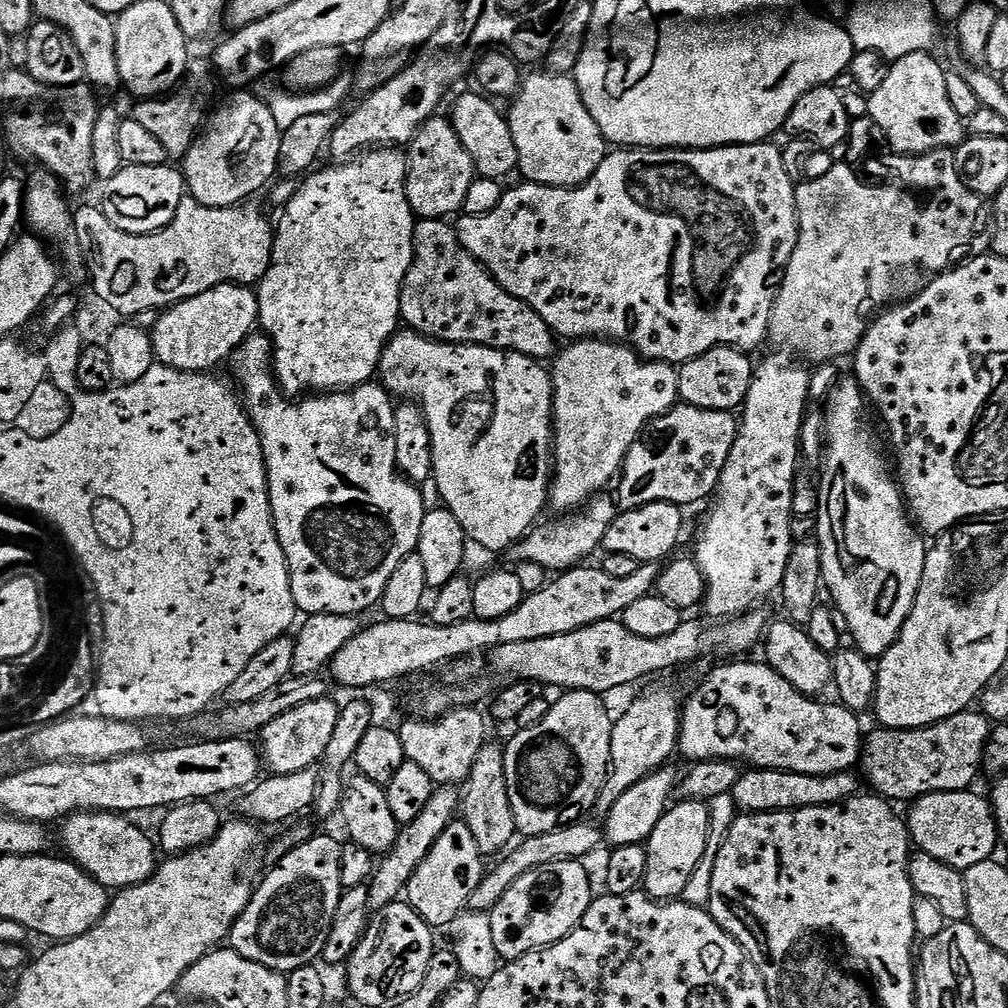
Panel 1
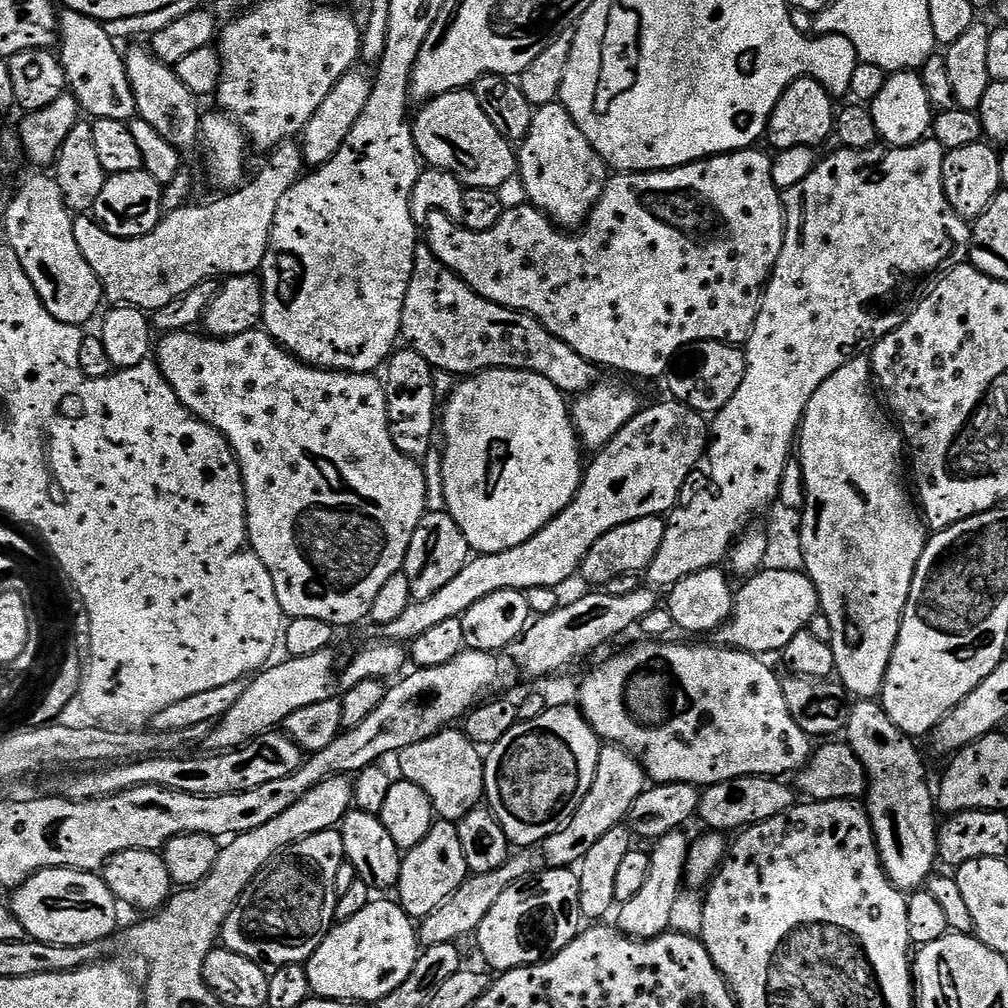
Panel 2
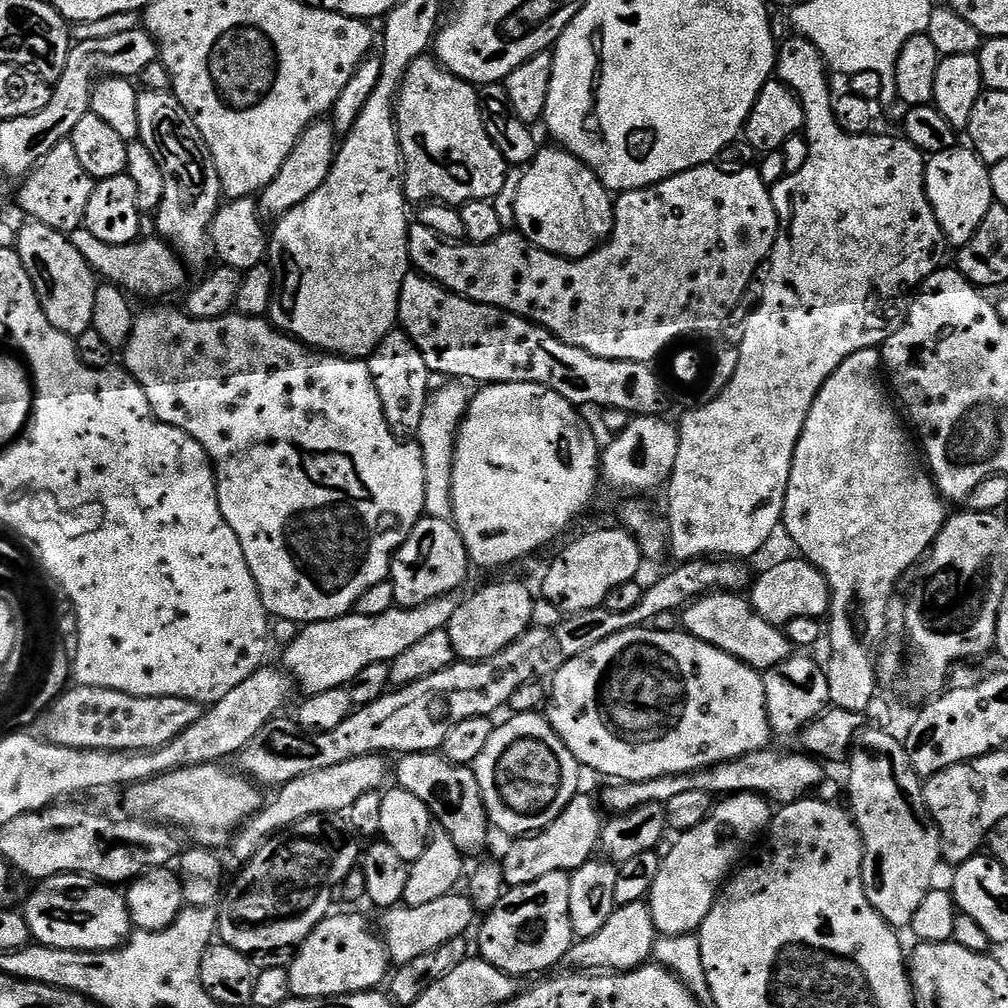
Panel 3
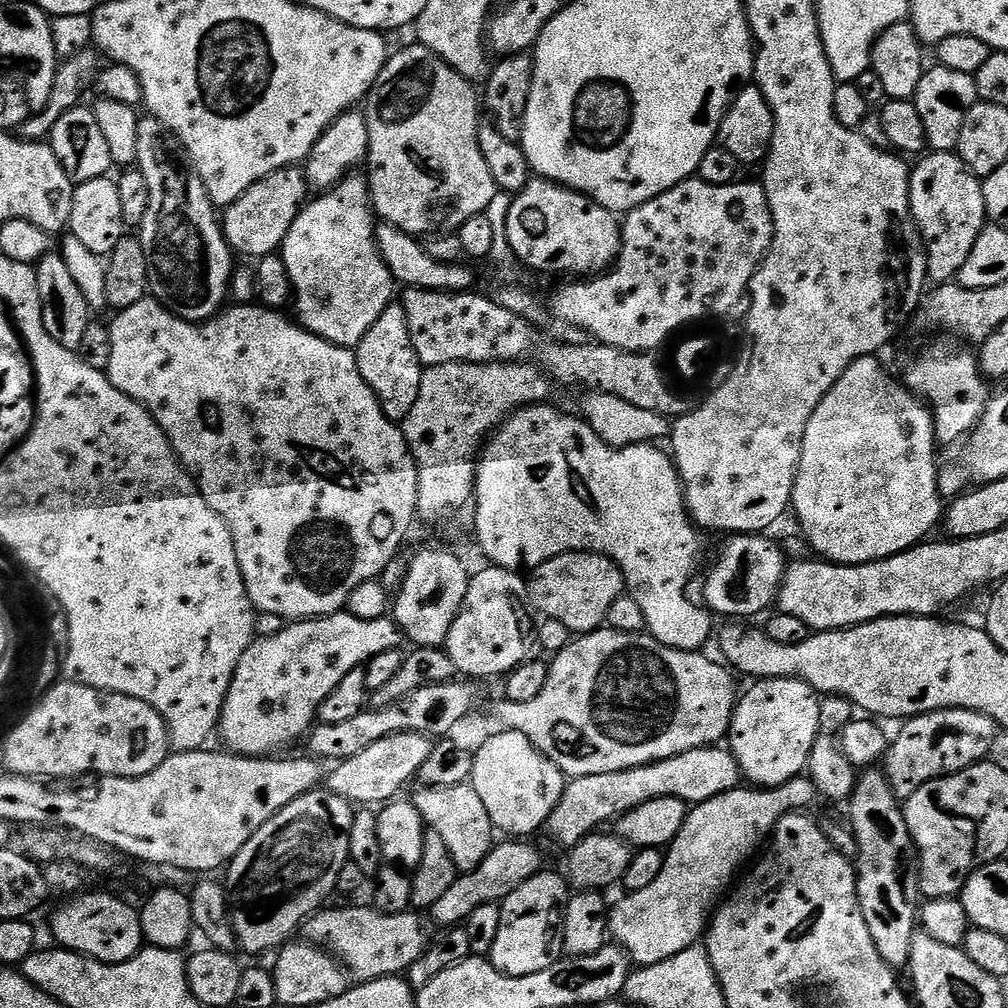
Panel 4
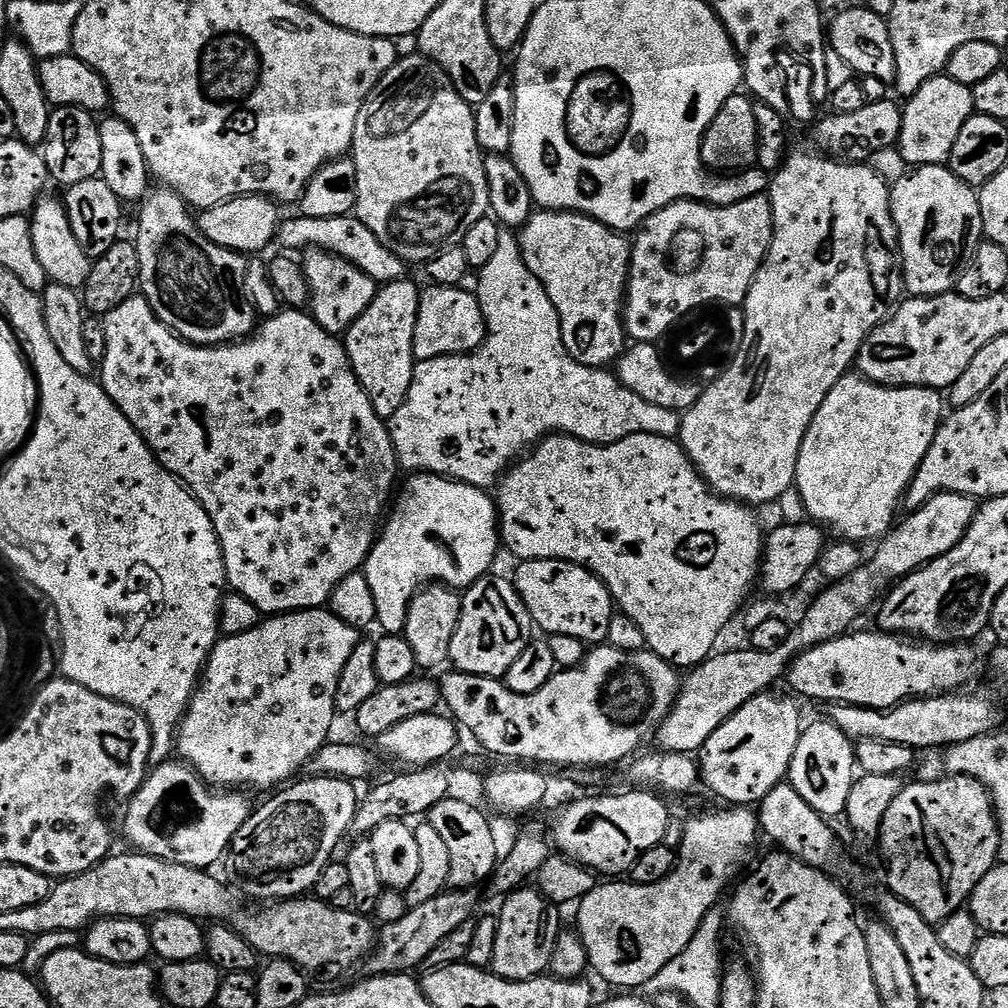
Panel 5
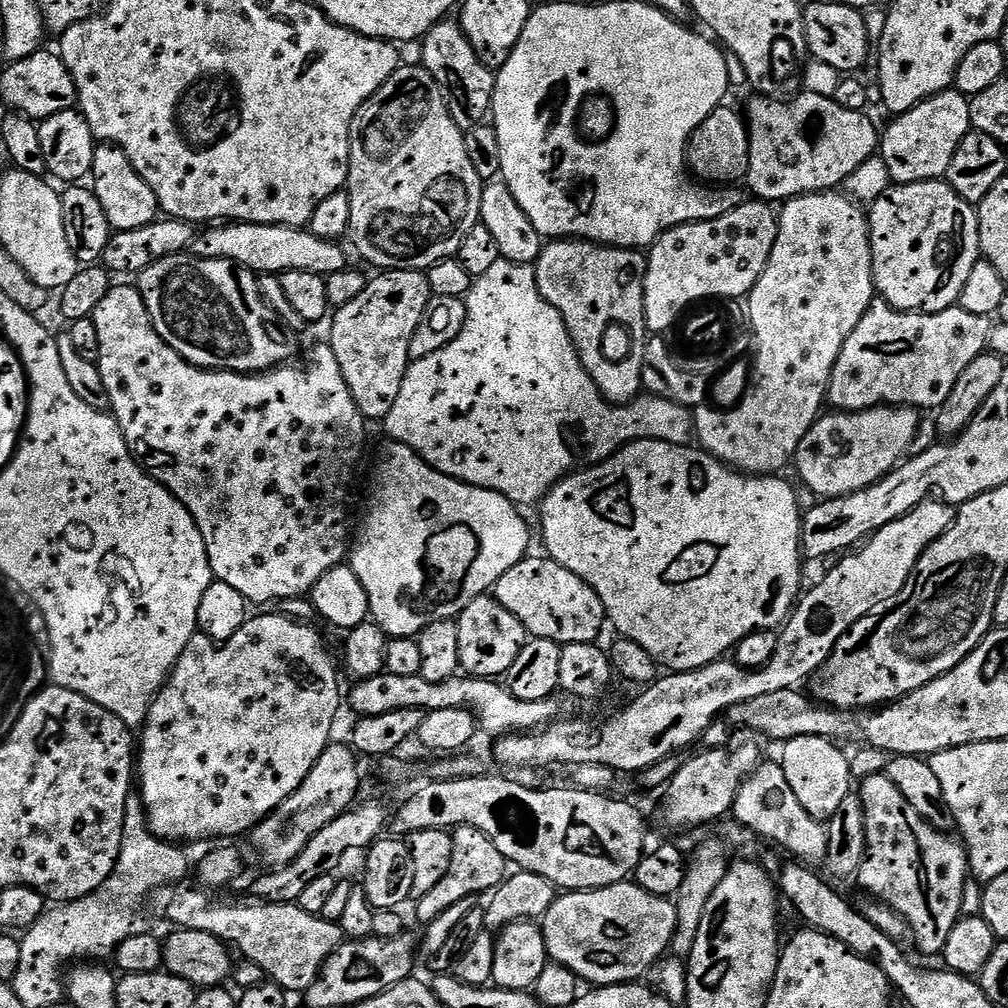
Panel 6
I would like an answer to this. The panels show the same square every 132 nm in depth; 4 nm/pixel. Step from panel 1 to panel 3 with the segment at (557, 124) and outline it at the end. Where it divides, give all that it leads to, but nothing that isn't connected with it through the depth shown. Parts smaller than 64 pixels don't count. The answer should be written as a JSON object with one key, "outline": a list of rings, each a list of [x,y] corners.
{"outline":[[[559,146],[551,147],[541,147],[531,164],[524,168],[524,177],[518,186],[518,198],[514,202],[514,224],[520,235],[534,246],[555,256],[581,260],[583,256],[596,251],[612,235],[612,225],[616,222],[614,196],[596,177],[594,170],[590,170],[578,157]]]}

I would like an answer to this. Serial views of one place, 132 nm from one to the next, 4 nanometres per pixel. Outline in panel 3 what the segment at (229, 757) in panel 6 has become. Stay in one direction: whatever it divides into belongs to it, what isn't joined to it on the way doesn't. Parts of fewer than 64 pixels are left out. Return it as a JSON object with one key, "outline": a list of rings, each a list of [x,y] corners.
{"outline":[[[451,595],[417,608],[395,607],[377,616],[349,614],[337,620],[319,620],[317,624],[301,627],[297,637],[283,649],[283,667],[299,687],[301,684],[305,688],[307,695],[343,688],[351,684],[361,670],[366,670],[366,666],[388,664],[396,660],[398,654],[406,654],[406,650],[426,638],[426,634],[447,628],[450,618],[454,618],[457,603],[457,597]]]}

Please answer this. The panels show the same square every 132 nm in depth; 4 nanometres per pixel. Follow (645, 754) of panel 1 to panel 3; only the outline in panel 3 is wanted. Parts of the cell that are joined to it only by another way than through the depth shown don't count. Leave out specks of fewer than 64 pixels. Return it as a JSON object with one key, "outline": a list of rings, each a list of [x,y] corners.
{"outline":[[[577,794],[541,832],[529,834],[511,841],[508,853],[502,859],[505,885],[517,888],[523,884],[534,882],[538,878],[546,878],[546,874],[567,872],[569,874],[580,868],[587,860],[593,859],[597,851],[602,831],[601,809],[585,794]]]}

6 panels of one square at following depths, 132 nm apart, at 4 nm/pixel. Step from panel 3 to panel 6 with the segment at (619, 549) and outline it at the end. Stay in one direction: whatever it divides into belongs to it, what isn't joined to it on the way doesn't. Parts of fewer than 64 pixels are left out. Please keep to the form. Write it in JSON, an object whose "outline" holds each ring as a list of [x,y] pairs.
{"outline":[[[532,554],[520,560],[513,568],[506,570],[506,574],[502,574],[502,578],[498,578],[494,589],[496,601],[502,606],[506,606],[506,610],[510,610],[510,614],[514,614],[514,618],[518,618],[518,622],[522,622],[522,626],[527,630],[529,637],[549,640],[561,646],[574,642],[597,643],[601,639],[599,636],[604,624],[606,628],[604,607],[598,598],[598,594],[585,580],[578,578],[578,574],[566,570],[566,566],[562,566],[557,560],[544,554],[539,555]]]}

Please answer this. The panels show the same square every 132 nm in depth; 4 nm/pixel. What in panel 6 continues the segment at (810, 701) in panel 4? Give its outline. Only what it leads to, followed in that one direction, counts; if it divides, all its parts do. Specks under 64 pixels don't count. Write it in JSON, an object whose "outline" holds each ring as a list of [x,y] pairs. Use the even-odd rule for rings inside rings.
{"outline":[[[744,740],[737,748],[708,748],[701,756],[681,763],[666,785],[668,793],[660,816],[668,828],[696,828],[699,824],[719,821],[732,811],[732,803],[740,789],[740,781],[761,763],[760,748],[752,740]],[[729,751],[729,752],[728,752]],[[719,816],[724,816],[720,817]]]}

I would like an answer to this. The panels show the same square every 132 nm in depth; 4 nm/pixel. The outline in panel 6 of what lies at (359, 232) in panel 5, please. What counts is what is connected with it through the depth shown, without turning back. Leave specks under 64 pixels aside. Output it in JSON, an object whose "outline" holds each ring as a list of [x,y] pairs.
{"outline":[[[224,222],[219,226],[208,226],[192,241],[190,248],[195,255],[229,260],[248,268],[257,274],[279,274],[290,270],[306,270],[322,277],[333,276],[336,272],[345,271],[349,267],[348,256],[340,249],[341,245],[335,240],[318,238],[307,227],[291,228],[285,224],[241,224],[239,222]]]}

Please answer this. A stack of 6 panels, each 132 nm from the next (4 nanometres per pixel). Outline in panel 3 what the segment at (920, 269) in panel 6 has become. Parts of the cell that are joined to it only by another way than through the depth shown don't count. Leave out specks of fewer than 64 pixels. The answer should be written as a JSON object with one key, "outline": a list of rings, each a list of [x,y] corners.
{"outline":[[[971,147],[947,148],[927,157],[924,181],[928,201],[949,245],[956,250],[963,248],[970,242],[970,238],[974,238],[978,226],[982,226],[982,218],[986,218],[986,210],[990,210],[994,203],[989,165],[984,164]]]}

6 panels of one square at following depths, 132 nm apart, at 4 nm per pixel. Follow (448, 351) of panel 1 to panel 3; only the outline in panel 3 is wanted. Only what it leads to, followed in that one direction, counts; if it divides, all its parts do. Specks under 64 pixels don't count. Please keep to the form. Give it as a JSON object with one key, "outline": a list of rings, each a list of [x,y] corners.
{"outline":[[[490,384],[479,389],[468,405],[468,413],[460,424],[460,432],[456,436],[456,453],[452,463],[452,514],[456,528],[462,534],[462,542],[468,551],[469,561],[480,568],[504,568],[507,564],[516,564],[527,556],[544,548],[555,536],[564,532],[564,527],[571,520],[576,520],[592,504],[596,496],[596,483],[602,480],[602,452],[596,449],[596,436],[588,429],[588,424],[580,420],[577,405],[566,402],[562,394],[554,394],[546,386],[537,384]]]}

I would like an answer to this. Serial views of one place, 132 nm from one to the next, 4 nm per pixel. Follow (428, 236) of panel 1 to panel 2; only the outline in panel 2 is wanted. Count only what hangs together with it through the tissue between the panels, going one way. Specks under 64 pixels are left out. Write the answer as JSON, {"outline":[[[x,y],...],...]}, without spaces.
{"outline":[[[424,242],[416,245],[414,270],[410,286],[406,290],[406,302],[402,306],[400,330],[403,339],[418,354],[422,354],[422,358],[426,358],[426,362],[432,365],[433,369],[440,371],[441,368],[444,372],[453,372],[456,378],[467,378],[491,368],[517,368],[538,373],[565,394],[587,392],[598,380],[597,365],[582,358],[578,350],[566,346],[562,338],[550,334],[550,330],[546,330],[546,326],[539,324],[530,313],[498,306],[498,302],[482,298],[454,270],[444,265]]]}

